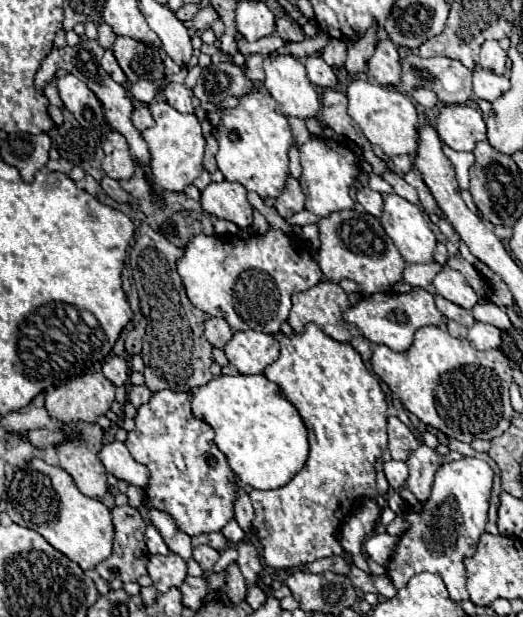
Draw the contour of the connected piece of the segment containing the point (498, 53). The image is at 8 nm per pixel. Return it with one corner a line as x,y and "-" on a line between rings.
489,42
481,46
479,62
483,68
493,70
495,74
505,74
505,60
507,60
507,52
499,46
499,42

